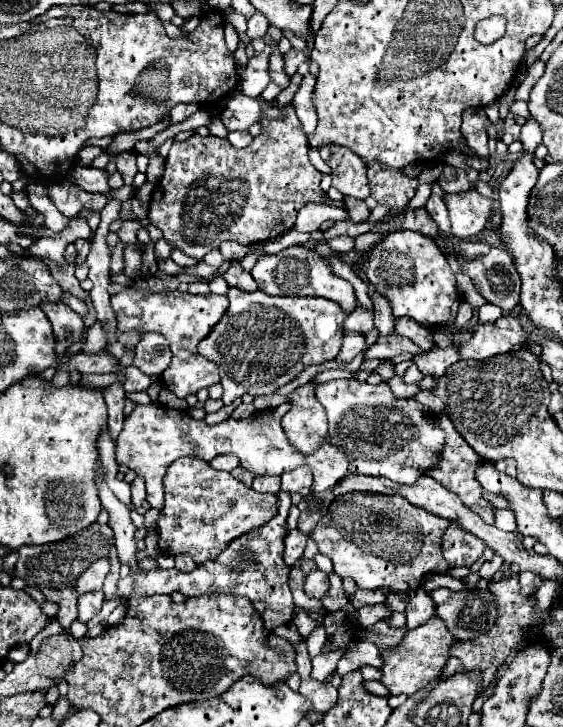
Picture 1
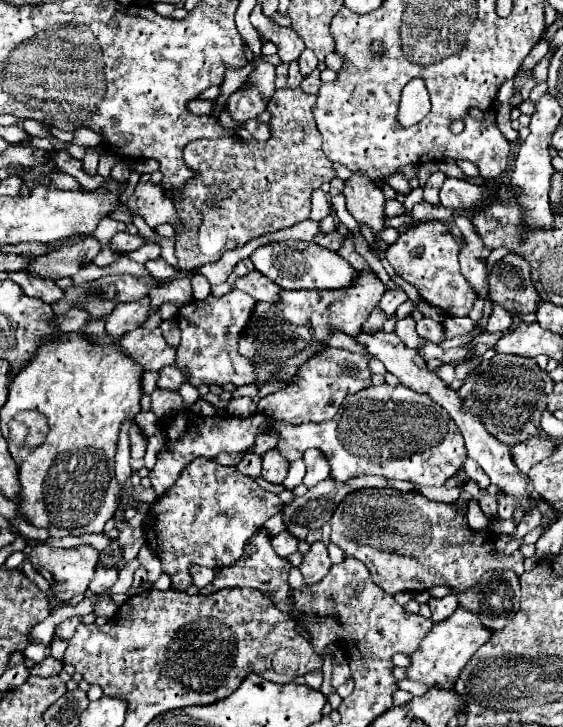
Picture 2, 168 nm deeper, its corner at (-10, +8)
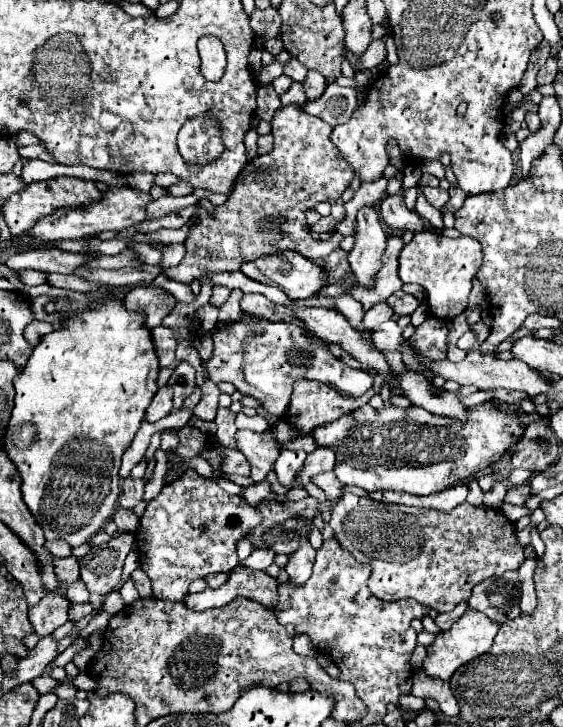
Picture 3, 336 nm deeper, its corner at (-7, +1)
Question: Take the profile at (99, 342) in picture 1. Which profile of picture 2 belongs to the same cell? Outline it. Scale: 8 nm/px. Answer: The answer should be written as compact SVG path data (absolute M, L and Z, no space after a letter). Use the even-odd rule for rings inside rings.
M150 298L128 302L128 304L118 304L112 310L112 314L106 318L106 332L114 340L118 340L122 334L140 328L142 322L148 318L148 312L150 312Z

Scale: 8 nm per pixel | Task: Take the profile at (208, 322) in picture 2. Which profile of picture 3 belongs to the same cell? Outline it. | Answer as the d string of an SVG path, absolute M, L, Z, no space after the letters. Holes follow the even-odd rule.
M241 315L233 327L225 331L213 331L213 357L207 361L209 379L213 383L229 381L239 393L251 395L263 403L263 407L277 417L287 413L293 383L297 379L327 381L333 389L343 389L347 397L361 397L373 387L373 377L365 369L353 369L335 357L319 337L307 337L305 331L295 323L269 323L259 319L249 319Z

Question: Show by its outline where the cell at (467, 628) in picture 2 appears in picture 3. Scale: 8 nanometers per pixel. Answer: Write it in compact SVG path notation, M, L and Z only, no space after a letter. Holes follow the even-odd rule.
M467 609L463 613L463 617L449 631L437 635L435 641L431 643L431 647L427 649L427 657L423 661L425 673L431 677L441 677L443 681L449 681L449 675L453 675L453 671L457 671L457 667L465 665L467 661L471 661L491 649L491 643L493 643L497 631L499 631L499 623L491 621L487 615Z

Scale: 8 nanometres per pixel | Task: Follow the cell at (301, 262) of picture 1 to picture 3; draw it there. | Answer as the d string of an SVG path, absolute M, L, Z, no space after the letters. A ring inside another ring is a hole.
M281 251L241 265L241 273L265 285L279 287L289 299L307 299L325 285L325 271L297 251Z

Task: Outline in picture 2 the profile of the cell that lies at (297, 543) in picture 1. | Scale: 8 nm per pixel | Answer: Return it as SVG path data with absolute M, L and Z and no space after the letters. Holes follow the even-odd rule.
M288 530L286 532L280 532L278 536L274 536L272 538L272 546L276 548L276 554L278 556L290 556L290 554L294 554L296 550L298 550L298 538L294 536L294 534L290 534Z

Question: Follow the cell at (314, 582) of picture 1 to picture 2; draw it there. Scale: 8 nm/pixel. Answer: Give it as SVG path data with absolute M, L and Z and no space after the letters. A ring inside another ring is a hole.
M314 542L310 546L310 552L304 556L300 572L304 576L304 582L312 586L312 584L318 584L328 574L330 566L332 566L332 562L330 562L324 542Z

